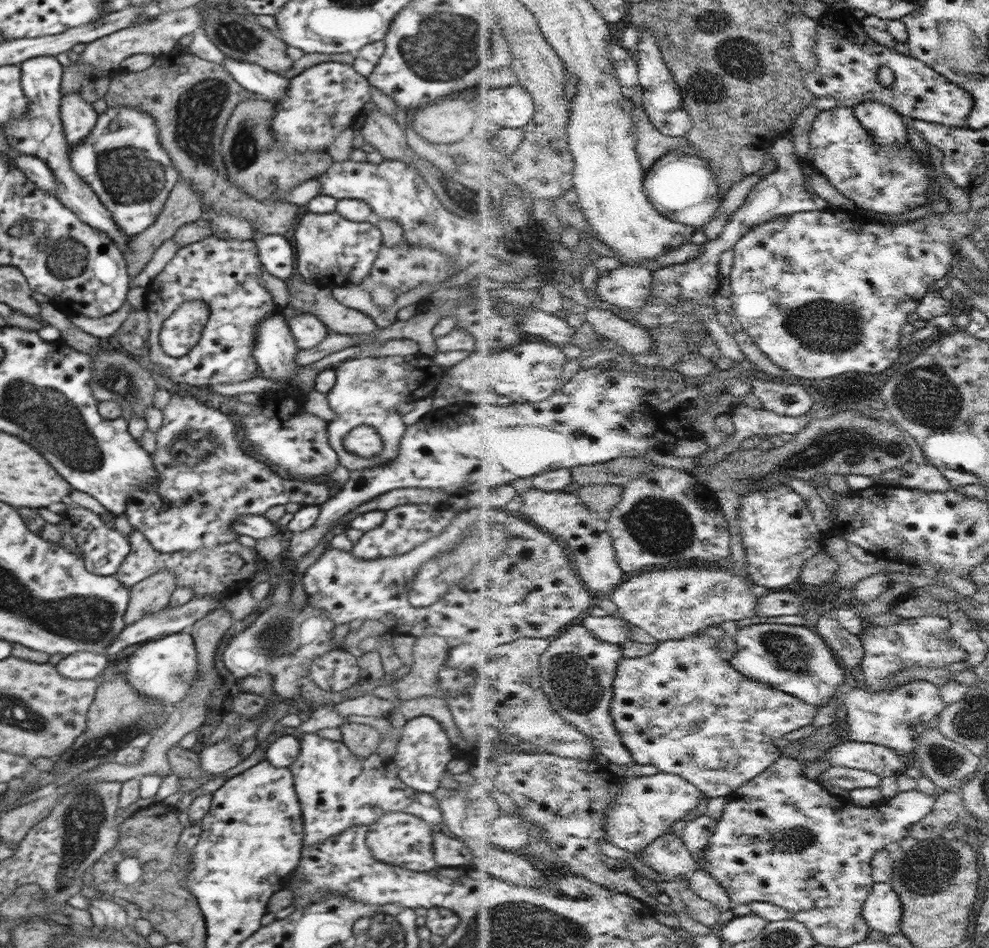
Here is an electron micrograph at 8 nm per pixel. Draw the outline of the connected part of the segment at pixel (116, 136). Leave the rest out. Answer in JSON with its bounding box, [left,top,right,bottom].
[69,106,178,237]

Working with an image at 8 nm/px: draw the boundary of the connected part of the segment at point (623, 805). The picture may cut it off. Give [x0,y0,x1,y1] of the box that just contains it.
[606,771,705,854]

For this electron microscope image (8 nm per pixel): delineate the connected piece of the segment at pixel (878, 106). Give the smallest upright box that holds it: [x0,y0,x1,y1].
[856,100,910,146]

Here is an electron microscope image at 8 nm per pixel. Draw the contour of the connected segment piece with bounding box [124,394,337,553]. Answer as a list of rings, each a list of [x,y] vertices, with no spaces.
[[[174,394],[161,410],[163,422],[155,432],[156,452],[150,453],[158,483],[130,492],[125,515],[159,553],[214,548],[238,540],[233,524],[245,514],[262,516],[269,508],[288,502],[305,506],[324,504],[337,488],[332,482],[285,477],[266,462],[250,456],[236,440],[232,420],[192,396]]]

